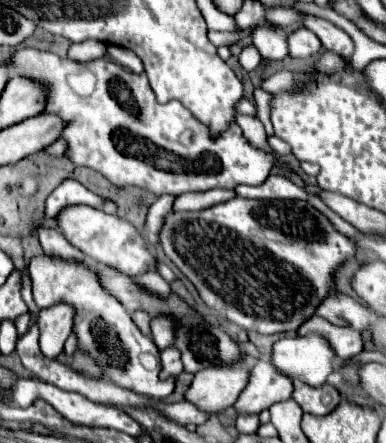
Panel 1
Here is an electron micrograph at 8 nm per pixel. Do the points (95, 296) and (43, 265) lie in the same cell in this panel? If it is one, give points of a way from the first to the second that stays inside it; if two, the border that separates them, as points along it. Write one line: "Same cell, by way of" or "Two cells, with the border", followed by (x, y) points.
Same cell, by way of (72, 281)

